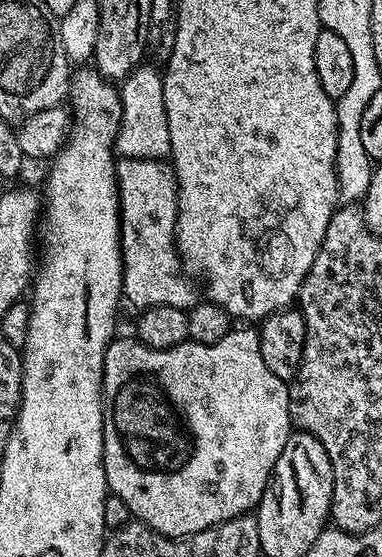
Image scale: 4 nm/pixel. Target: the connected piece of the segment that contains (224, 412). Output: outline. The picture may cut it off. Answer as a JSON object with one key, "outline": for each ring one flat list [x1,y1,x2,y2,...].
{"outline":[[233,327,229,333,223,335,218,342,211,343,197,343,195,341,184,341,181,345,176,345,170,349,152,349,147,347,136,339,130,341,121,341,121,339,114,339,109,344,103,359,103,371,101,372,101,395,103,398,103,408,105,410,105,422,103,423,103,463,105,464,105,484,108,492,113,493,126,505,127,508,133,512,132,516,141,524,151,527,156,533,162,533,165,537,189,537,193,533,198,533,204,529,215,527,219,523,223,523,227,519,235,519,236,517,243,517,252,514,256,510,257,504,263,499,265,488,269,485,269,479,273,475,273,468,279,459,279,455,283,455,283,447,287,447,287,439,291,432,291,422,289,420,289,385,283,380,279,379,279,375,267,368,267,363,263,363,263,351,259,351,259,332,253,327,241,327,245,329,238,329]]}

